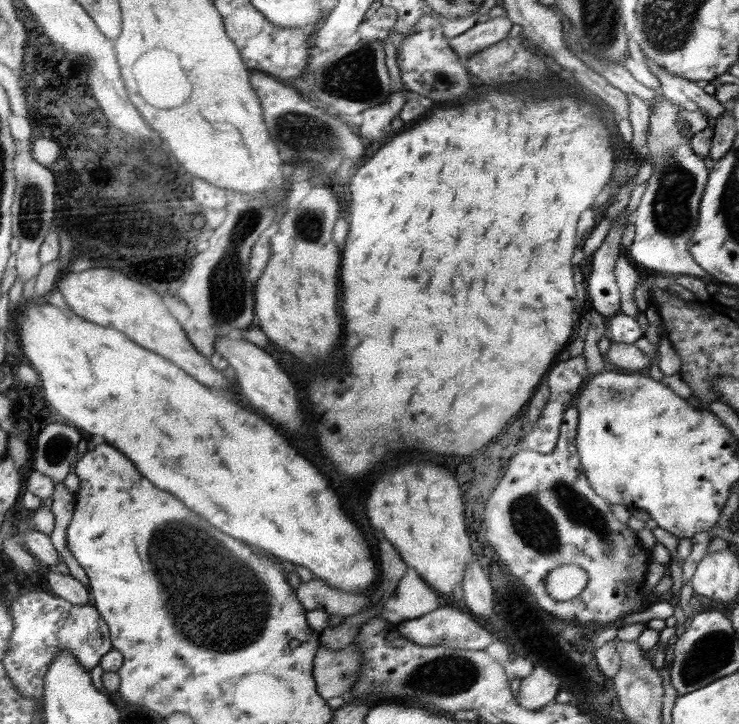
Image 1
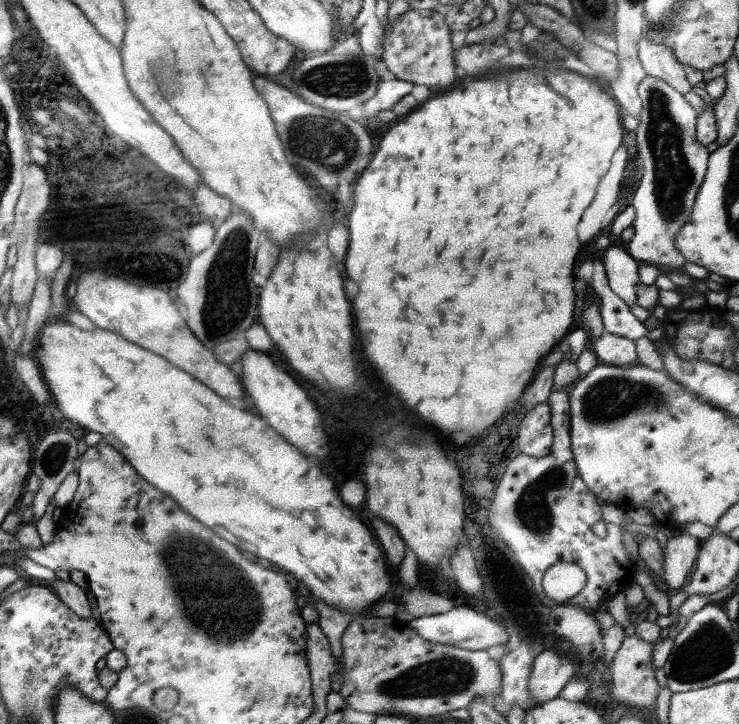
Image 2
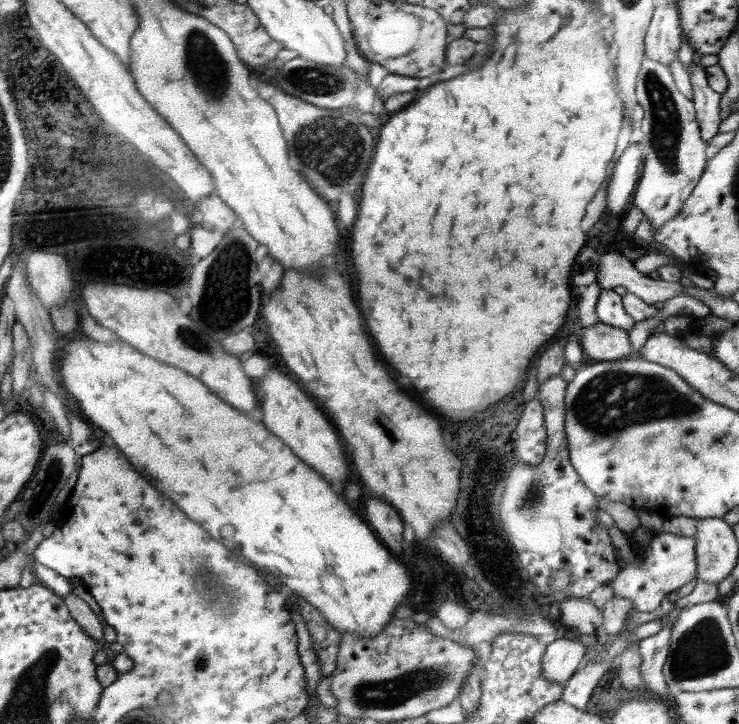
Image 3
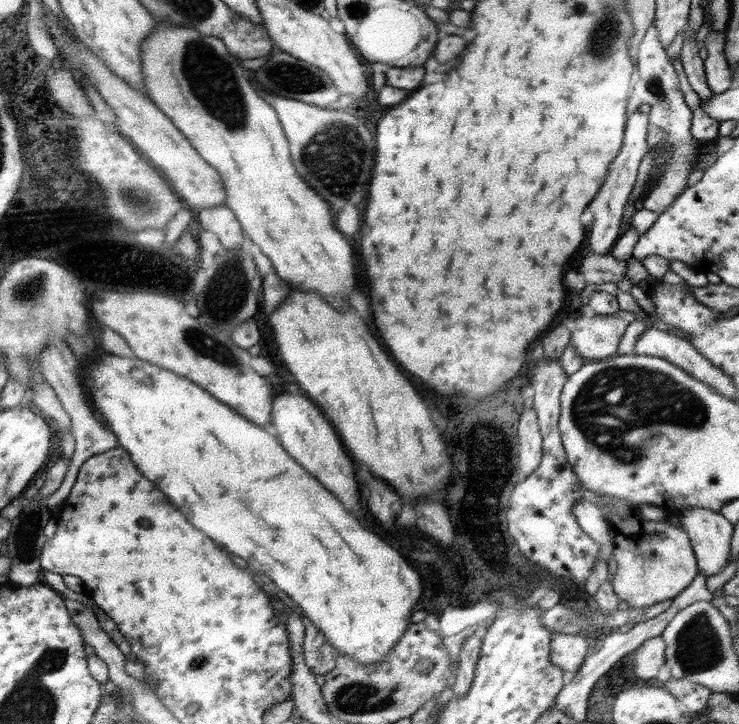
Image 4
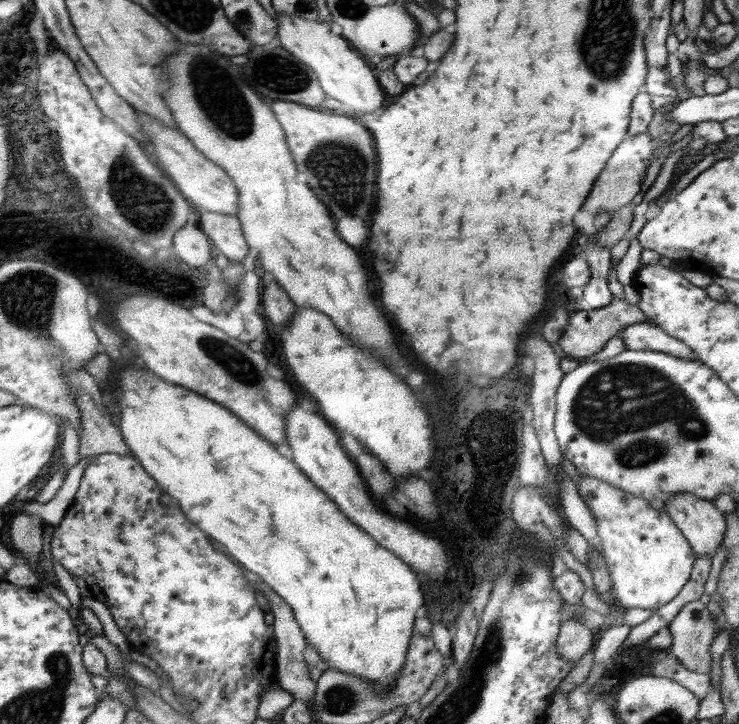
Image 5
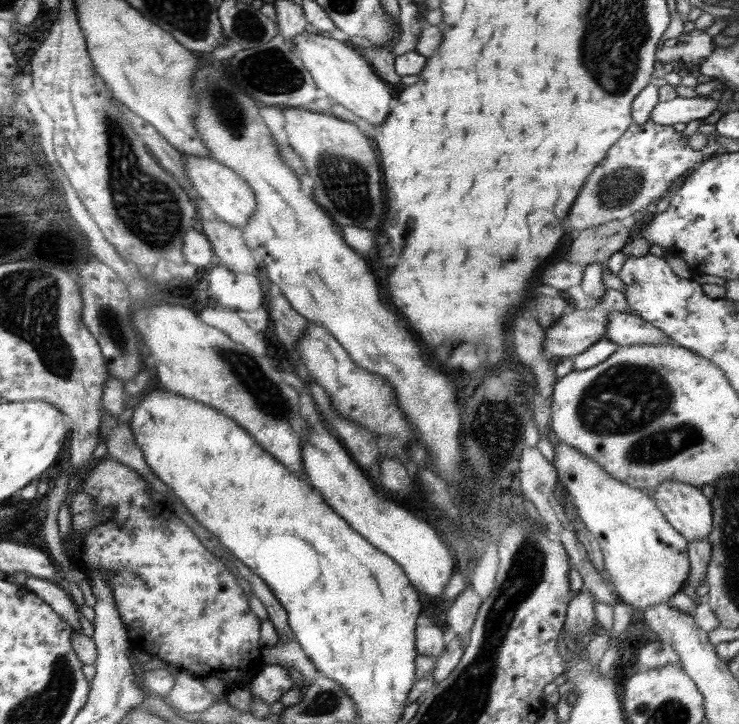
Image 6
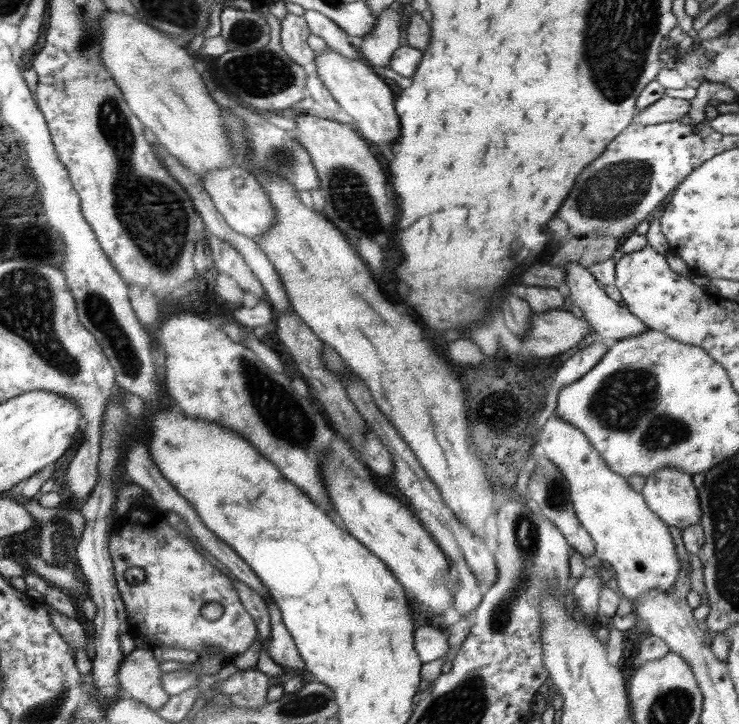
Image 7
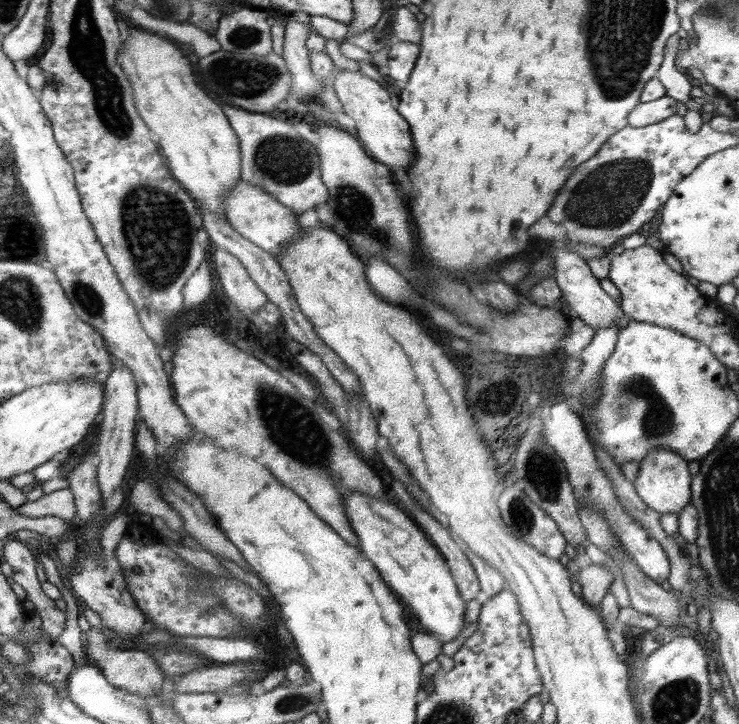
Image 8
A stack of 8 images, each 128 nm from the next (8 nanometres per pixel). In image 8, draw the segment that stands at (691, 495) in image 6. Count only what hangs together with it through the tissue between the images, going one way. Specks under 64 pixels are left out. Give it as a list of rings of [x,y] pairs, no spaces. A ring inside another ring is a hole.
[[[653,448],[648,457],[640,461],[638,476],[634,486],[638,496],[658,514],[680,514],[691,502],[691,484],[693,475],[688,463],[678,453],[667,448]]]

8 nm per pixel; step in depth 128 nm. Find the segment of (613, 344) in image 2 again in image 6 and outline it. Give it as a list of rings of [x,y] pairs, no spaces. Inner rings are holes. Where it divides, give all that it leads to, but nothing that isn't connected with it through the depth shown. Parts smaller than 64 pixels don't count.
[[[605,289],[604,296],[600,302],[595,303],[592,307],[587,309],[574,309],[570,314],[564,313],[552,327],[544,329],[544,345],[545,353],[554,360],[561,360],[562,358],[573,358],[578,354],[588,350],[594,342],[605,337],[606,324],[608,324],[609,312],[617,310],[618,312],[629,311],[629,306],[623,292],[614,289]]]

